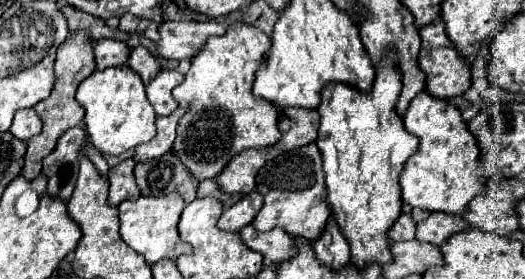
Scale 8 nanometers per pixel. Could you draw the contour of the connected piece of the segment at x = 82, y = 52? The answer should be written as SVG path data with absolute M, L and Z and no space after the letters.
M78 32L74 36L70 36L60 48L58 48L58 54L56 54L56 64L54 64L54 74L56 74L56 80L54 80L54 88L50 92L50 96L42 102L38 102L34 106L36 114L40 116L42 120L42 132L34 138L28 140L28 152L24 156L24 168L22 168L22 176L26 180L34 180L38 174L40 174L40 168L42 168L42 160L54 150L58 138L78 126L82 122L82 116L84 116L84 108L76 102L76 90L78 90L78 84L88 78L92 72L96 70L96 64L94 64L94 52L92 52L92 42L90 38L84 34L84 32Z

